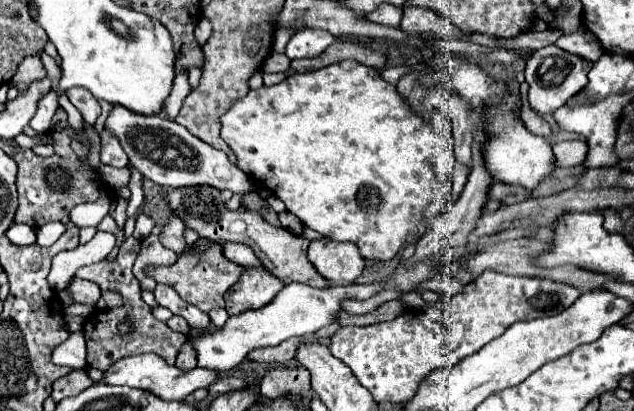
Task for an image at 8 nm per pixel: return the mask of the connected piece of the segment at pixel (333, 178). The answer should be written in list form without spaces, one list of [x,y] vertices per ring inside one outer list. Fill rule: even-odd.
[[[354,60],[336,62],[332,66],[326,66],[326,68],[320,68],[320,70],[314,70],[314,72],[292,74],[292,76],[284,78],[280,84],[276,84],[276,86],[268,86],[268,88],[262,86],[258,90],[250,90],[242,100],[236,100],[232,104],[232,108],[220,120],[222,120],[222,140],[236,154],[240,170],[244,170],[248,176],[252,176],[260,186],[268,188],[278,200],[282,200],[286,204],[286,210],[296,214],[304,226],[320,232],[324,238],[330,238],[330,240],[336,240],[336,242],[352,242],[352,244],[356,244],[360,254],[362,254],[362,258],[368,258],[368,260],[390,260],[390,258],[394,258],[396,252],[408,242],[408,236],[416,234],[416,222],[422,216],[438,216],[447,212],[452,205],[448,204],[452,188],[450,175],[456,160],[454,148],[452,148],[454,144],[452,144],[450,134],[440,138],[432,130],[430,124],[426,124],[420,116],[412,114],[408,110],[408,106],[404,106],[404,100],[396,92],[396,86],[384,82],[376,68],[368,68],[368,66],[360,64],[360,62],[354,62]],[[434,146],[442,148],[444,178],[442,178],[442,174],[436,174],[434,168],[428,164],[428,160],[434,154]]]

